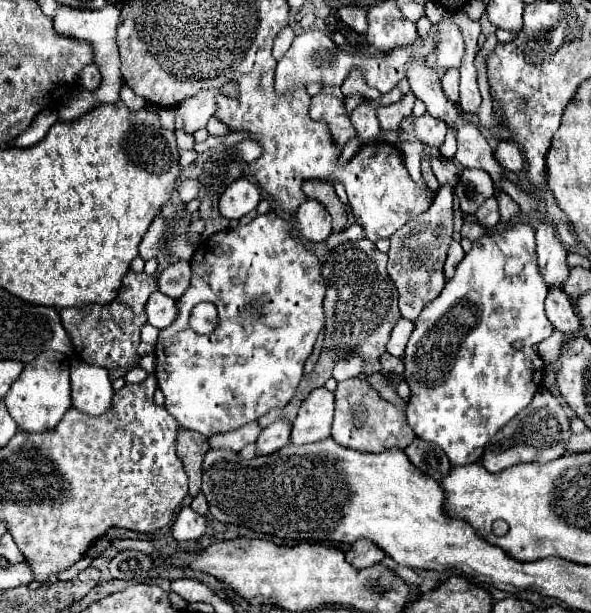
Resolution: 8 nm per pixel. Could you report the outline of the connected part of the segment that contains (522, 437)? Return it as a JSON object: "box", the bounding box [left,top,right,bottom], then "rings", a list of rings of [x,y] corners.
{"box":[481,389,571,471],"rings":[[[539,389],[535,393],[533,401],[517,415],[513,417],[495,437],[487,443],[487,449],[481,457],[481,465],[491,471],[503,471],[515,463],[547,463],[551,459],[557,459],[565,453],[565,445],[571,437],[569,427],[569,415],[565,413],[565,407],[559,403],[557,397],[553,397],[547,389]]]}

